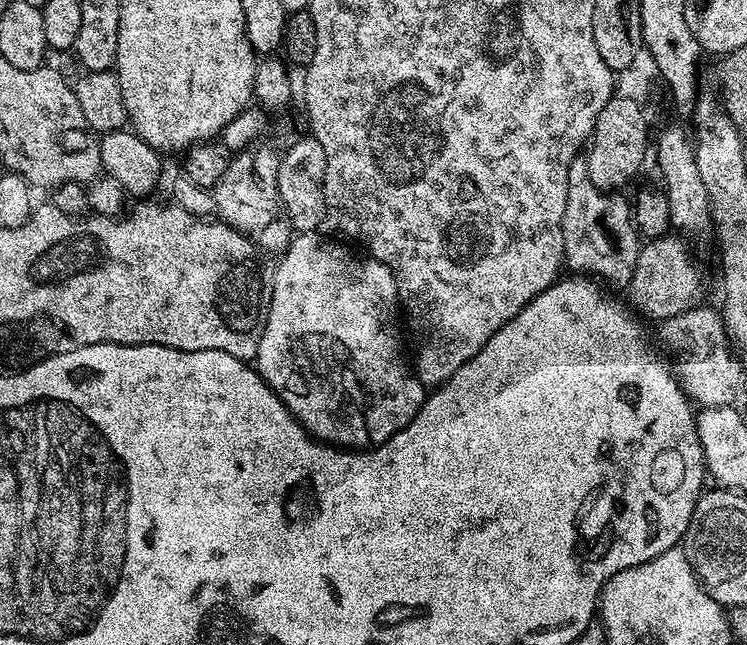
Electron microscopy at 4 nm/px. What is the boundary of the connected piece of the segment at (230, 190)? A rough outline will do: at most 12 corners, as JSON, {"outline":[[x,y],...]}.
{"outline":[[237,151],[211,193],[219,219],[261,251],[287,248],[279,155]]}

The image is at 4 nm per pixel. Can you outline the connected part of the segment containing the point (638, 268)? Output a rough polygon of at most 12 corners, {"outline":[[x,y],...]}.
{"outline":[[676,234],[647,241],[626,286],[637,317],[701,303],[700,268]]}

